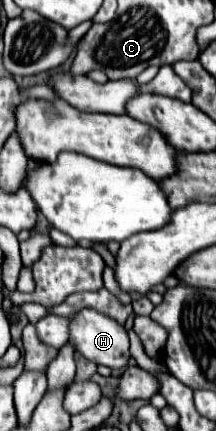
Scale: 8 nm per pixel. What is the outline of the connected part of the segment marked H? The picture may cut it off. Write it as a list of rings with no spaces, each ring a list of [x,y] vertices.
[[[82,308],[80,312],[76,312],[74,316],[70,316],[70,344],[74,346],[76,352],[80,352],[86,360],[96,362],[96,364],[104,364],[108,368],[124,368],[130,360],[130,352],[128,352],[128,334],[122,326],[116,324],[116,320],[110,320],[110,316],[100,314],[98,310],[92,308]]]

